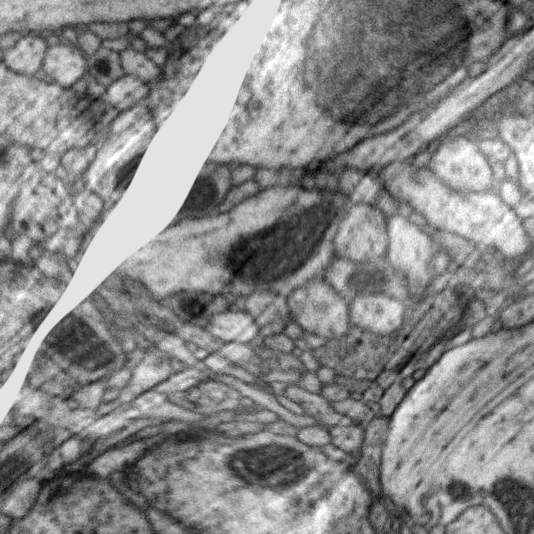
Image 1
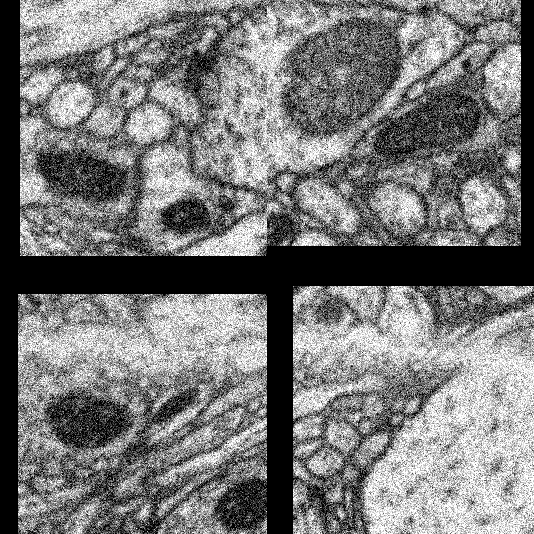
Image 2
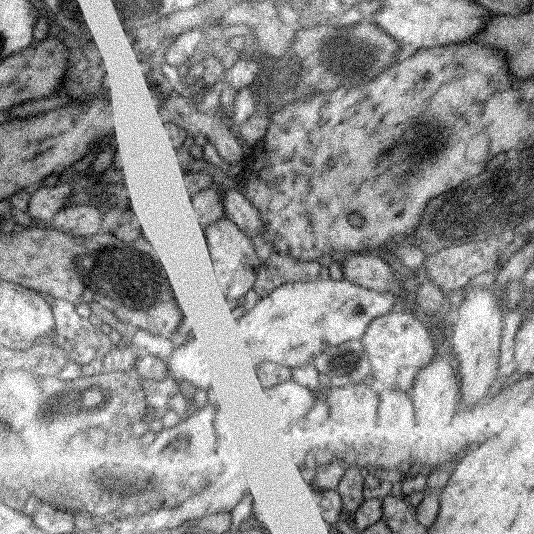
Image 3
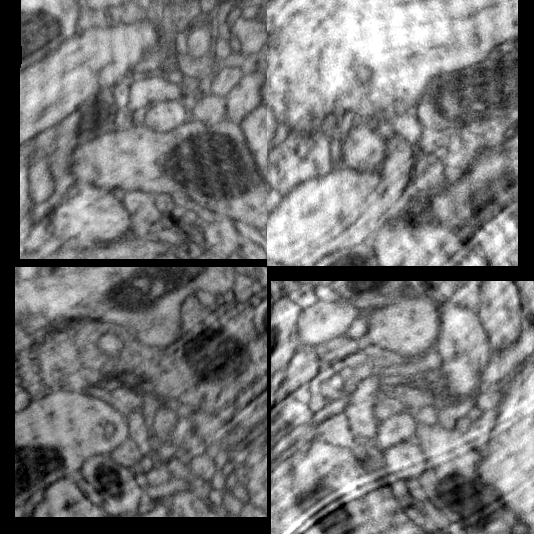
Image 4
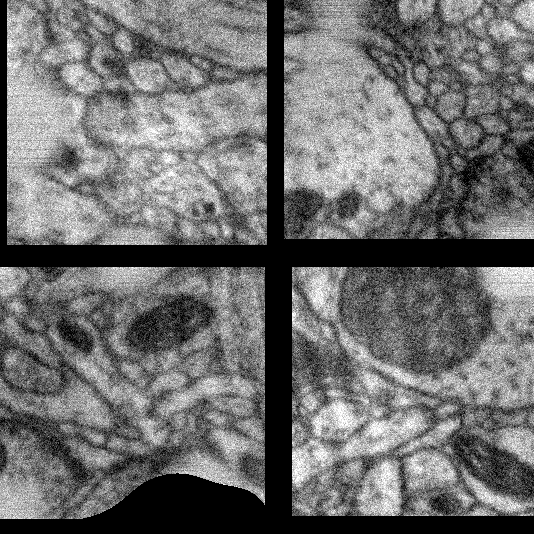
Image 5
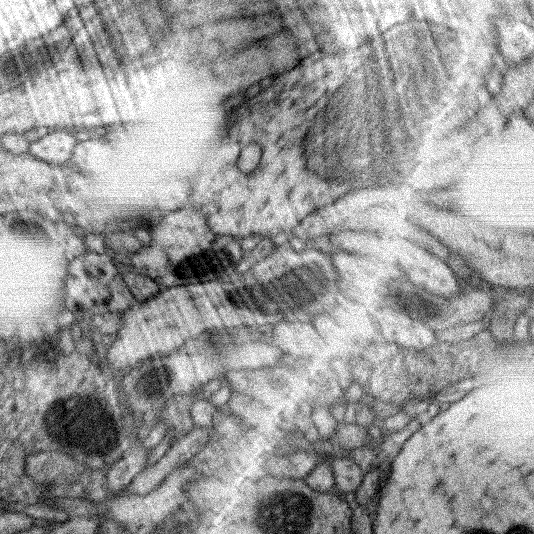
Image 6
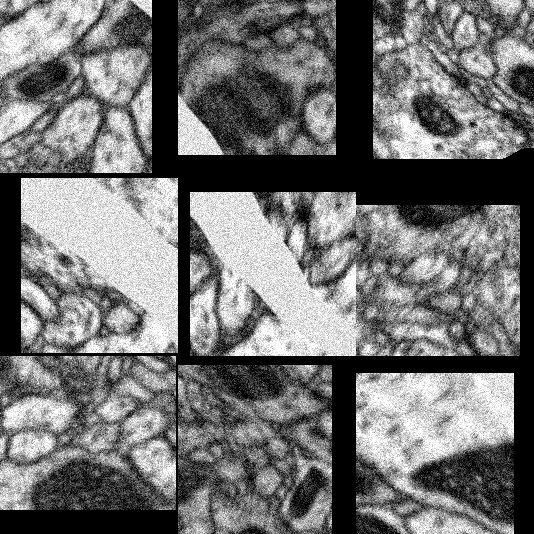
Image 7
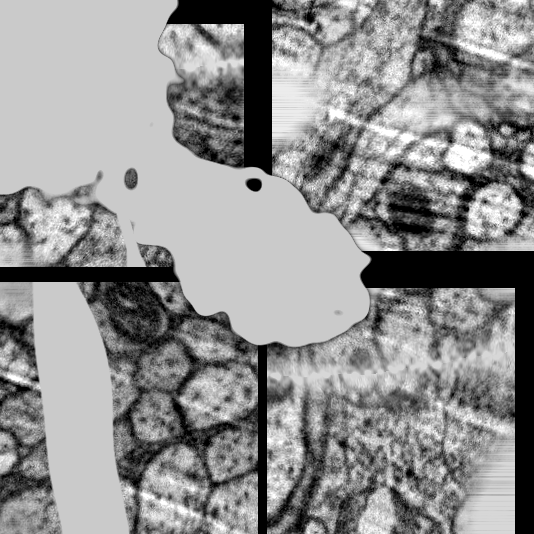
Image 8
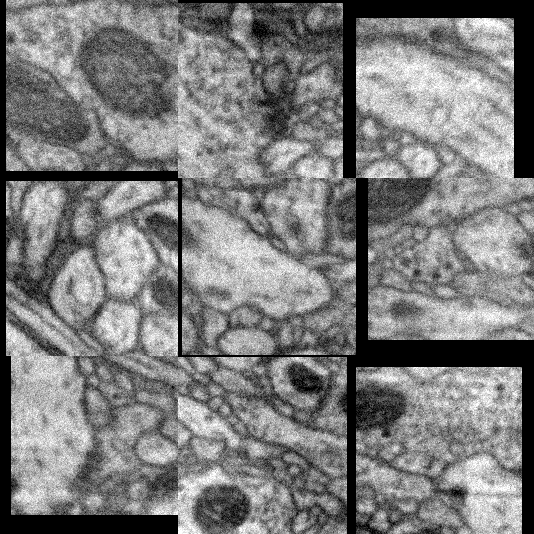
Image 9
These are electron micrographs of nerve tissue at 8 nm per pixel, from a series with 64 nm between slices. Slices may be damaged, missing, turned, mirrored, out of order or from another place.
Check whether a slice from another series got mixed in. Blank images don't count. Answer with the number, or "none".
8

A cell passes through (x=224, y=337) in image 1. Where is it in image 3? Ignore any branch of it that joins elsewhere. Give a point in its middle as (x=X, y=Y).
(x=289, y=401)

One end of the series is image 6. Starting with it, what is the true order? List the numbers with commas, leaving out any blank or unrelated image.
6, 1, 5, 2, 9, 3, 4, 7

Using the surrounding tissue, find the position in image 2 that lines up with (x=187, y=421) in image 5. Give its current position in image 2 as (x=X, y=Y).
(x=51, y=524)

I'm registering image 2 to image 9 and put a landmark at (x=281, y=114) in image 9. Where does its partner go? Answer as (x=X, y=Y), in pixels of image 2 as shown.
(x=202, y=62)

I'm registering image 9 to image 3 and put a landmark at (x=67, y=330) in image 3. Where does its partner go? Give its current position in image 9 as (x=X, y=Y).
(x=441, y=253)

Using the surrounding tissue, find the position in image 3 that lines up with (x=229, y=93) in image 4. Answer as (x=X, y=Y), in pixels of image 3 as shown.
(x=200, y=194)

